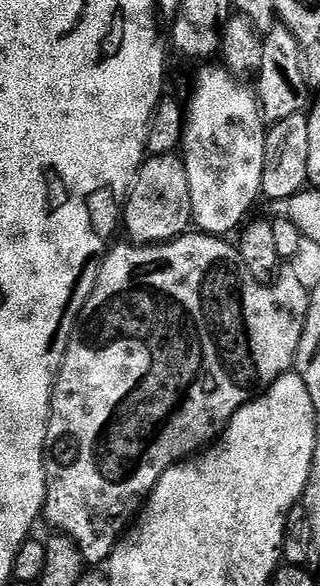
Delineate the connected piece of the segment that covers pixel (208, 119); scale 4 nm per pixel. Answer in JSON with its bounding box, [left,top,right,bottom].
[181,65,268,235]

